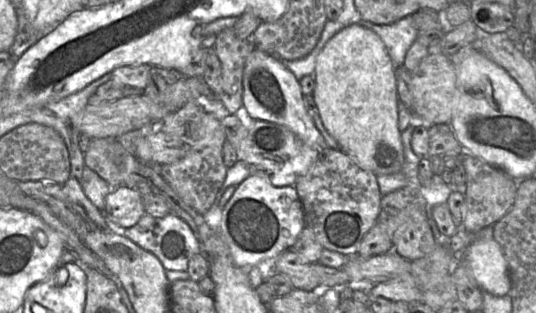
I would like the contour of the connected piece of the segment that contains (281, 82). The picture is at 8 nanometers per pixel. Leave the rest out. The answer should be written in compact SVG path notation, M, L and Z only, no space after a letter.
M254 48L243 72L243 106L255 121L267 121L288 128L304 144L323 150L325 141L317 130L304 102L299 81L283 62Z

